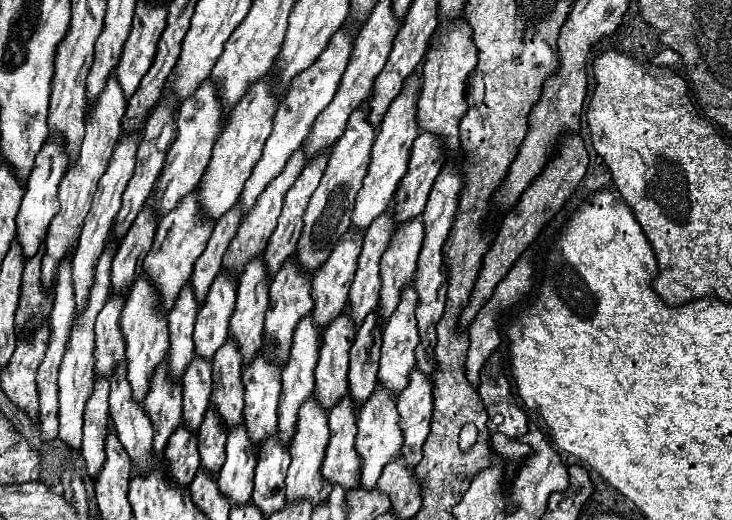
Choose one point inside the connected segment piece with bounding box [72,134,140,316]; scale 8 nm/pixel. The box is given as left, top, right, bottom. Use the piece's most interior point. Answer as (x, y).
(108, 197)

